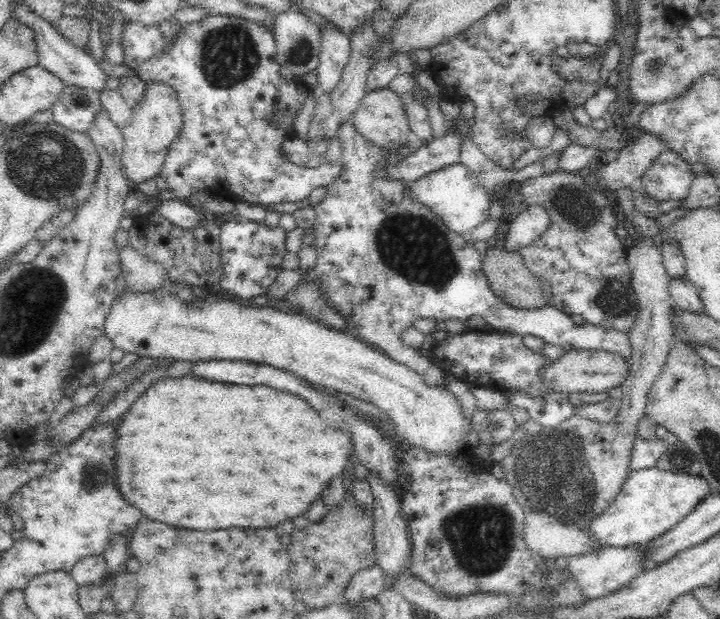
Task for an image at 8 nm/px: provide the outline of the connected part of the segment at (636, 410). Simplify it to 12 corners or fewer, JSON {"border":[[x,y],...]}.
{"border":[[654,236],[627,248],[639,312],[616,422],[574,415],[501,461],[537,556],[582,528],[629,475],[648,390],[674,343]]}

